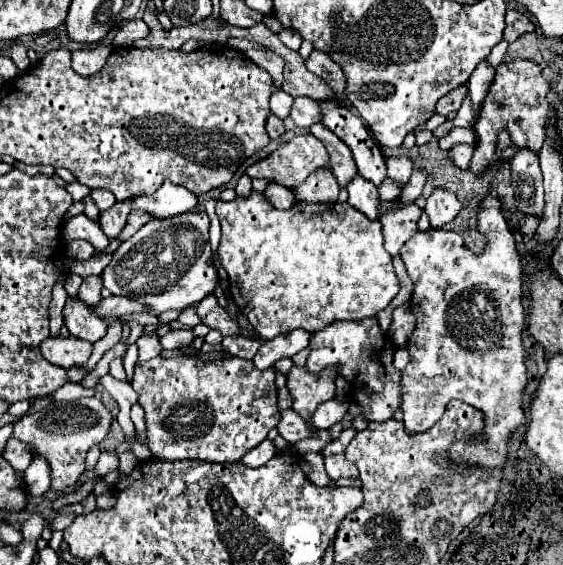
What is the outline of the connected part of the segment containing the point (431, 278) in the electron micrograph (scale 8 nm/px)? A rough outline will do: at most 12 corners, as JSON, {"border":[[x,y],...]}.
{"border":[[490,187],[482,255],[446,229],[400,251],[416,329],[406,431],[486,417],[440,465],[494,469],[524,423],[522,267]]}

